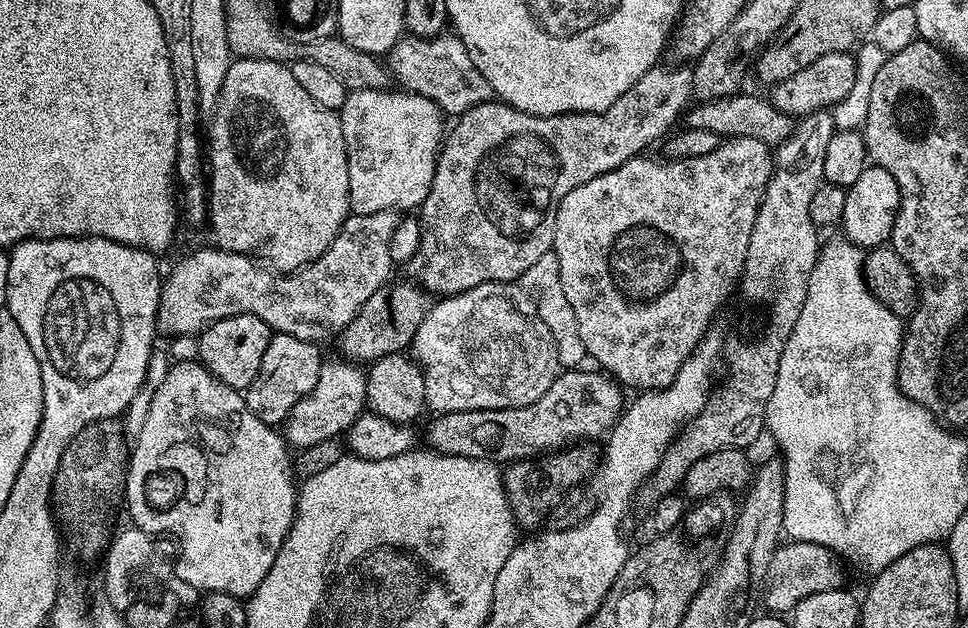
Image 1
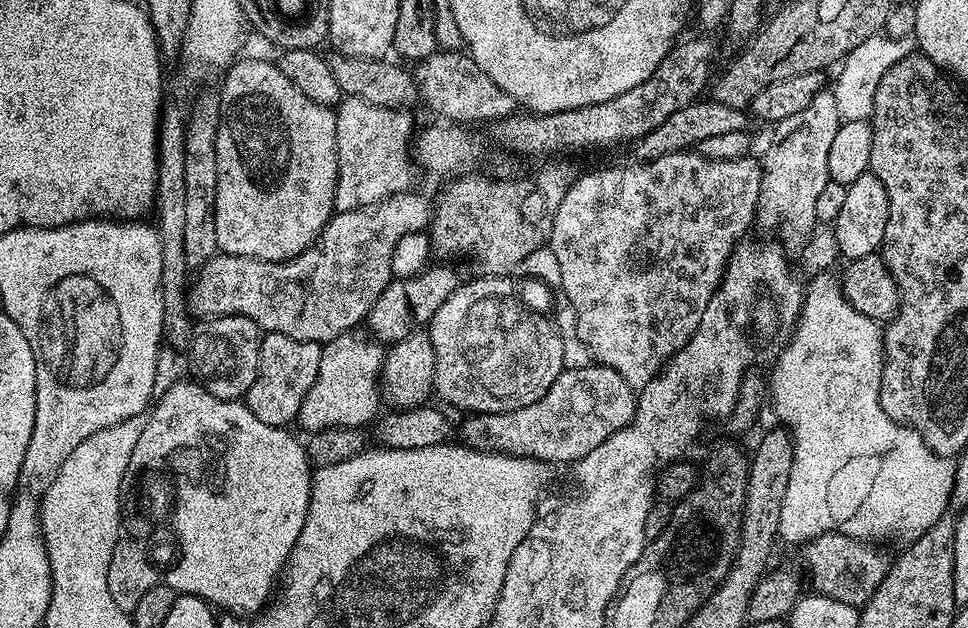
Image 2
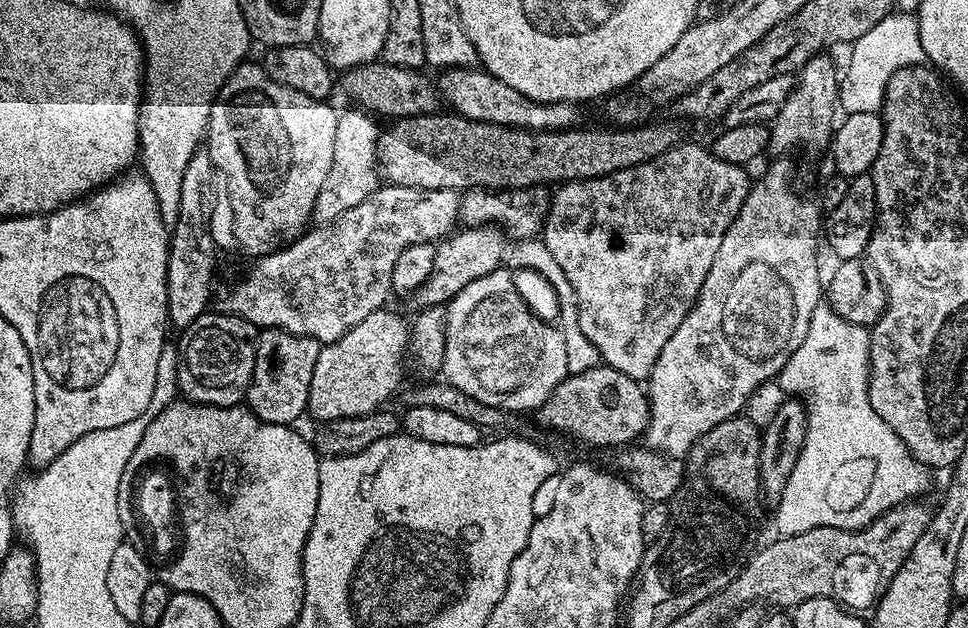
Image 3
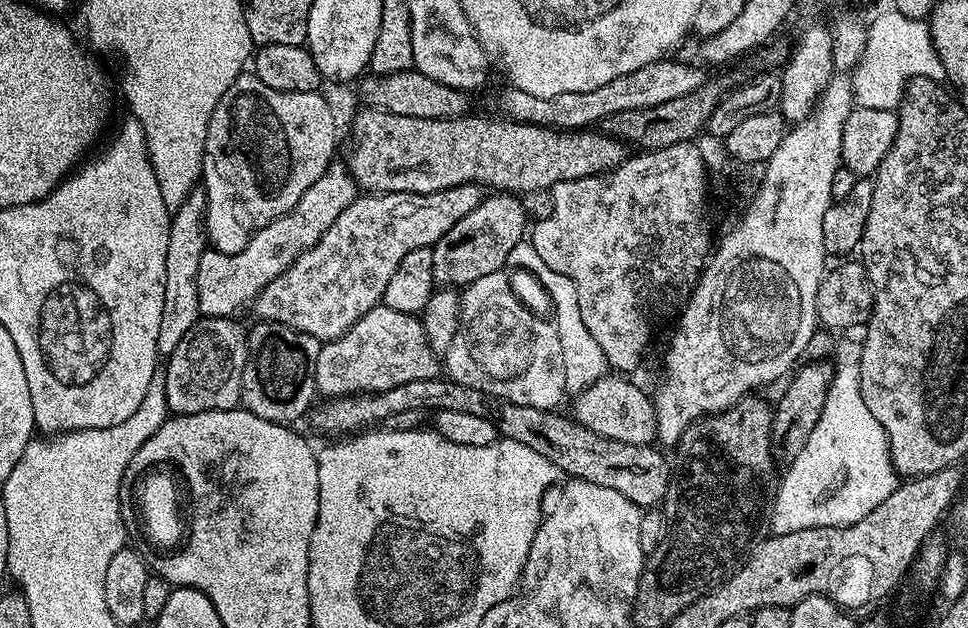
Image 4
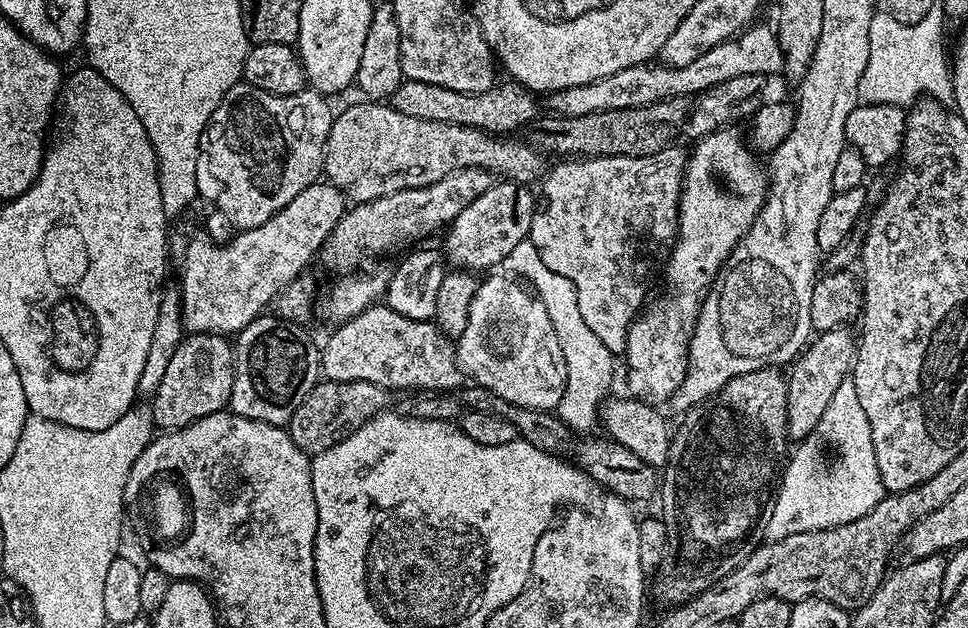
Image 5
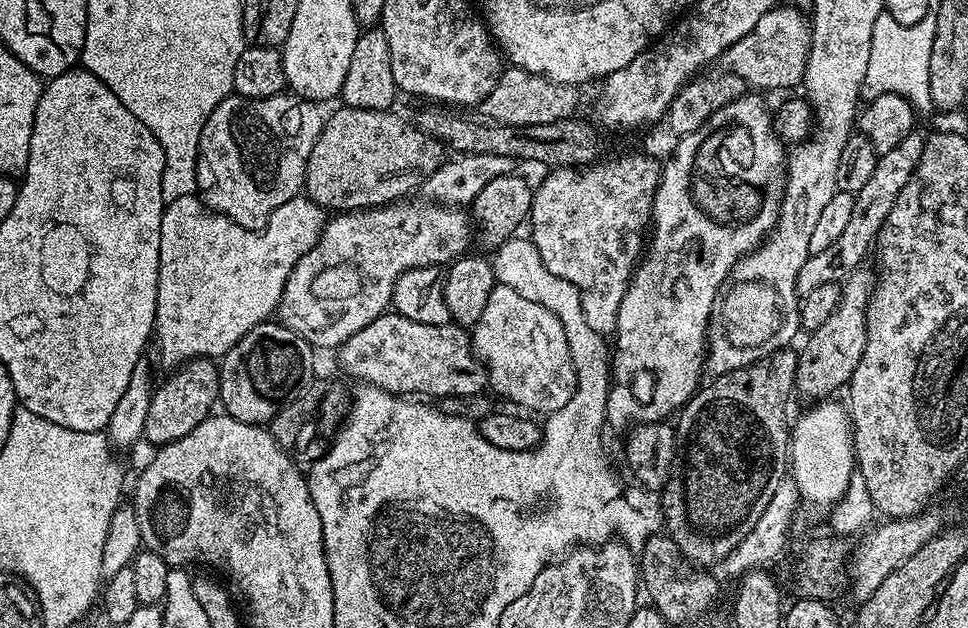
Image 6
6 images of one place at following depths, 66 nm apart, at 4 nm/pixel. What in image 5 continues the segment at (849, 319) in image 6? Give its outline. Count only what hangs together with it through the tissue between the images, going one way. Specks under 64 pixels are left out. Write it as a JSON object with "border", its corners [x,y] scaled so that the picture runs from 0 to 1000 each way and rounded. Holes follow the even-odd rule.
{"border":[[[871,521],[846,530],[813,588],[812,678],[815,702],[831,701],[846,683],[849,659],[853,659],[853,646],[857,646],[857,634],[862,634],[866,615],[877,604],[884,570],[885,543],[876,527]]]}

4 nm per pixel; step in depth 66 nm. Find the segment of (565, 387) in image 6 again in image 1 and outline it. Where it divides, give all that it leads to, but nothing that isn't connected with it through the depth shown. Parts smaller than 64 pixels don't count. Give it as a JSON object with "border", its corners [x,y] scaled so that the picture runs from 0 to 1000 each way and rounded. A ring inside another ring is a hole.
{"border":[[[514,446],[490,455],[471,471],[451,476],[443,489],[440,506],[436,506],[436,519],[432,519],[432,532],[428,532],[424,561],[440,602],[439,645],[450,659],[551,643],[568,621],[568,608],[572,608],[581,591],[576,551],[564,514],[552,494],[546,467],[532,451]]]}

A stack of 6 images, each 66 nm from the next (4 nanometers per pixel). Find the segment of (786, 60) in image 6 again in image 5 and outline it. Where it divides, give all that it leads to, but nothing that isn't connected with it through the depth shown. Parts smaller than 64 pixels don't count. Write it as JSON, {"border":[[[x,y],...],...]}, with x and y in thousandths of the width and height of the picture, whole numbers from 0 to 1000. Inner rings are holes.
{"border":[[[784,38],[770,45],[764,56],[729,80],[729,86],[717,92],[717,99],[704,108],[692,108],[689,102],[681,99],[674,104],[660,102],[647,111],[638,111],[638,118],[618,124],[608,134],[589,137],[571,146],[565,154],[566,166],[570,170],[567,174],[575,185],[601,188],[601,182],[622,182],[626,175],[662,172],[668,166],[694,159],[698,153],[718,156],[730,140],[737,140],[763,121],[796,124],[801,115],[805,116],[810,107],[810,81],[806,76],[806,64],[801,49],[796,43]]]}

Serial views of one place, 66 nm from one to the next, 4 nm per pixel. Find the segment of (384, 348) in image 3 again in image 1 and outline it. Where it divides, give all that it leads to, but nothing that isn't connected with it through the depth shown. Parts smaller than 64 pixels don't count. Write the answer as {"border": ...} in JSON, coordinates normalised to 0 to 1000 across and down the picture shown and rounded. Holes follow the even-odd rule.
{"border":[[[354,570],[336,572],[331,583],[329,608],[324,608],[324,621],[300,653],[296,669],[291,677],[291,693],[303,715],[309,717],[325,710],[327,704],[346,701],[352,691],[358,689],[372,658],[377,654],[378,608],[377,588],[373,581]]]}

